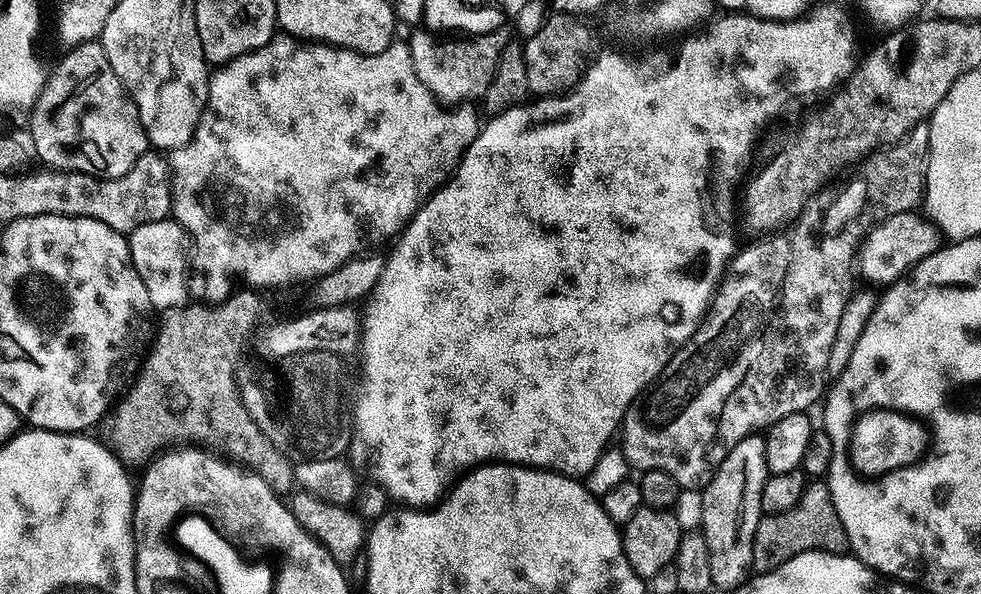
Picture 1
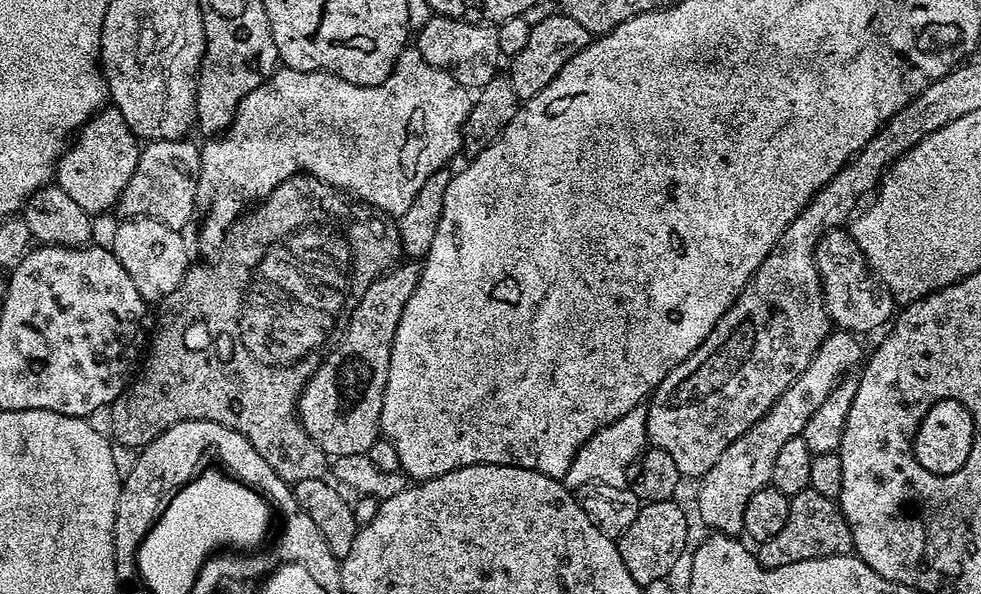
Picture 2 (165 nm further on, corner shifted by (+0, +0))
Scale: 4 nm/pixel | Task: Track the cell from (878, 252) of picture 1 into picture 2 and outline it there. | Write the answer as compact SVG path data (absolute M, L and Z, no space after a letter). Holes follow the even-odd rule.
M841 226L829 228L816 247L816 269L824 288L824 301L833 325L853 334L872 332L889 323L894 316L894 301L888 289L870 274L849 229Z

